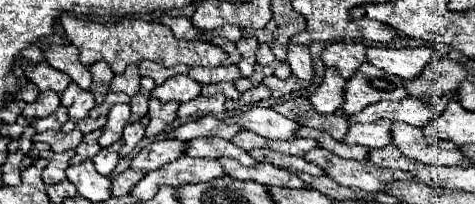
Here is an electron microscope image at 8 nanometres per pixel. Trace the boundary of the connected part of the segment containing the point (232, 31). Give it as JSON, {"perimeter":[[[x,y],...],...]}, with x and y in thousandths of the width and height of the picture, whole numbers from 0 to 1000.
{"perimeter":[[[472,123],[472,132],[455,142],[455,152],[451,152],[451,172],[476,181],[480,201],[493,201],[493,211],[497,211],[497,201],[509,181],[509,152],[505,152],[505,132],[497,132],[497,123]]]}

